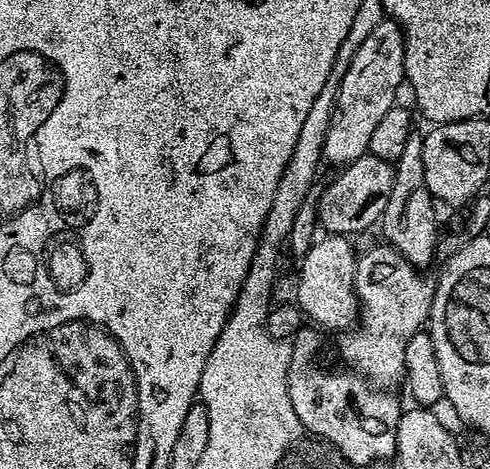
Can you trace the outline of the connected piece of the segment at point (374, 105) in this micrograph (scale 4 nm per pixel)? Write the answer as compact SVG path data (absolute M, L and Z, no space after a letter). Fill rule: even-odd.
M384 17L380 21L380 25L376 25L376 29L372 29L372 33L368 33L368 38L361 43L360 49L356 49L356 53L348 65L348 73L344 73L344 77L340 81L340 89L336 93L332 117L328 121L328 133L324 137L324 149L322 150L322 158L327 164L345 165L356 161L360 156L369 152L376 124L382 120L384 113L388 113L388 109L392 109L399 102L398 90L404 87L406 78L405 48L406 38L402 32L402 26L395 19Z

